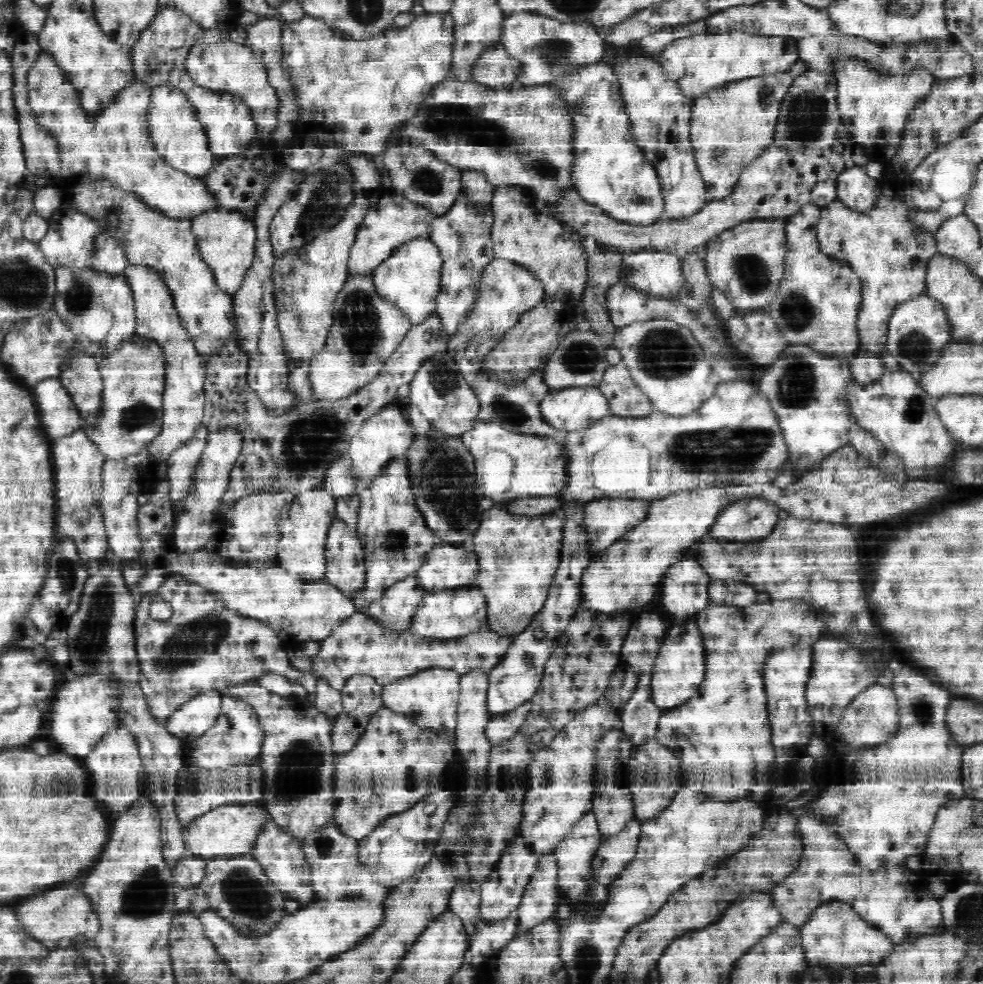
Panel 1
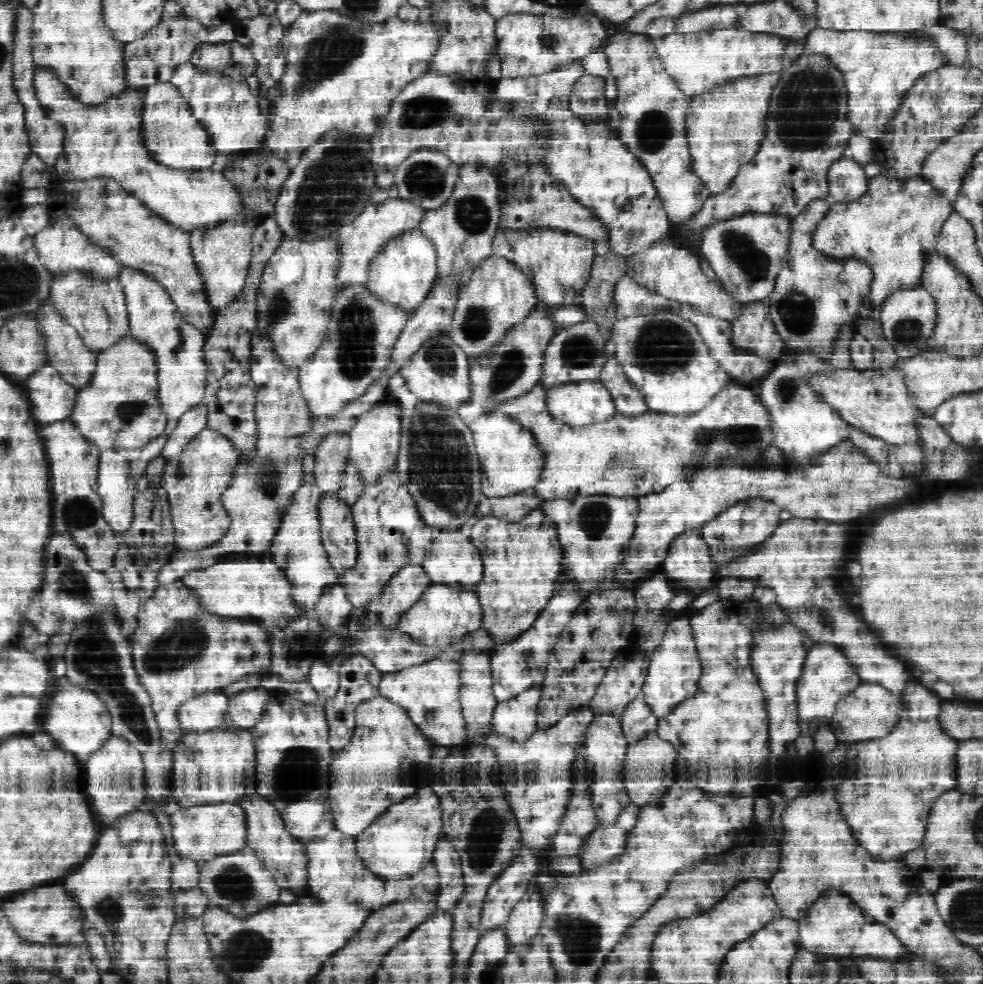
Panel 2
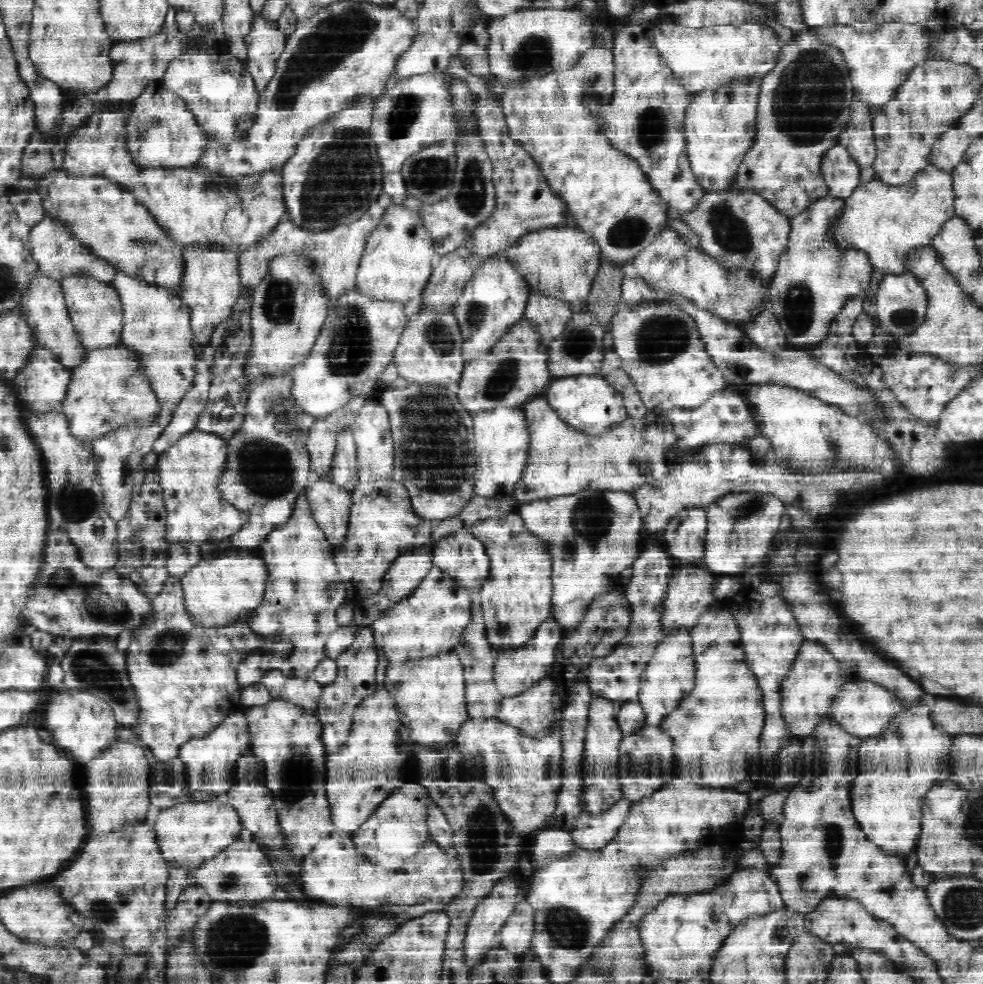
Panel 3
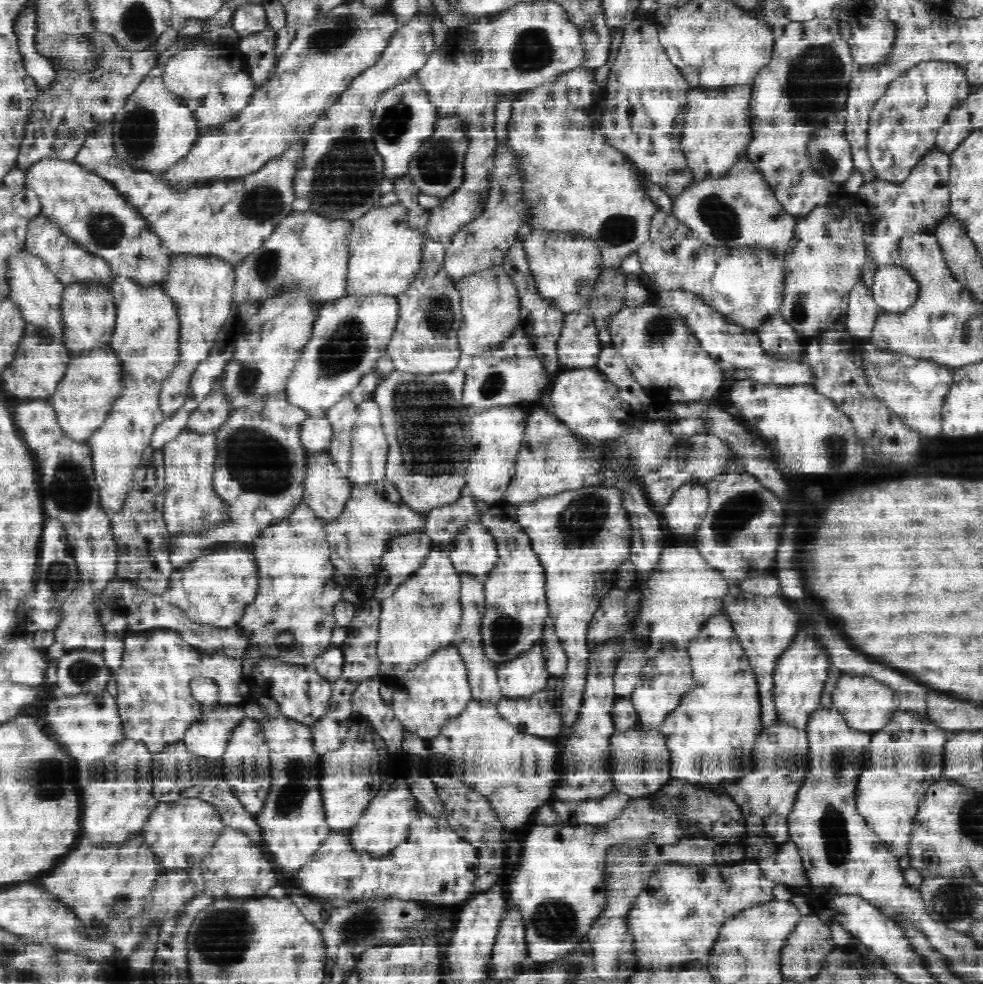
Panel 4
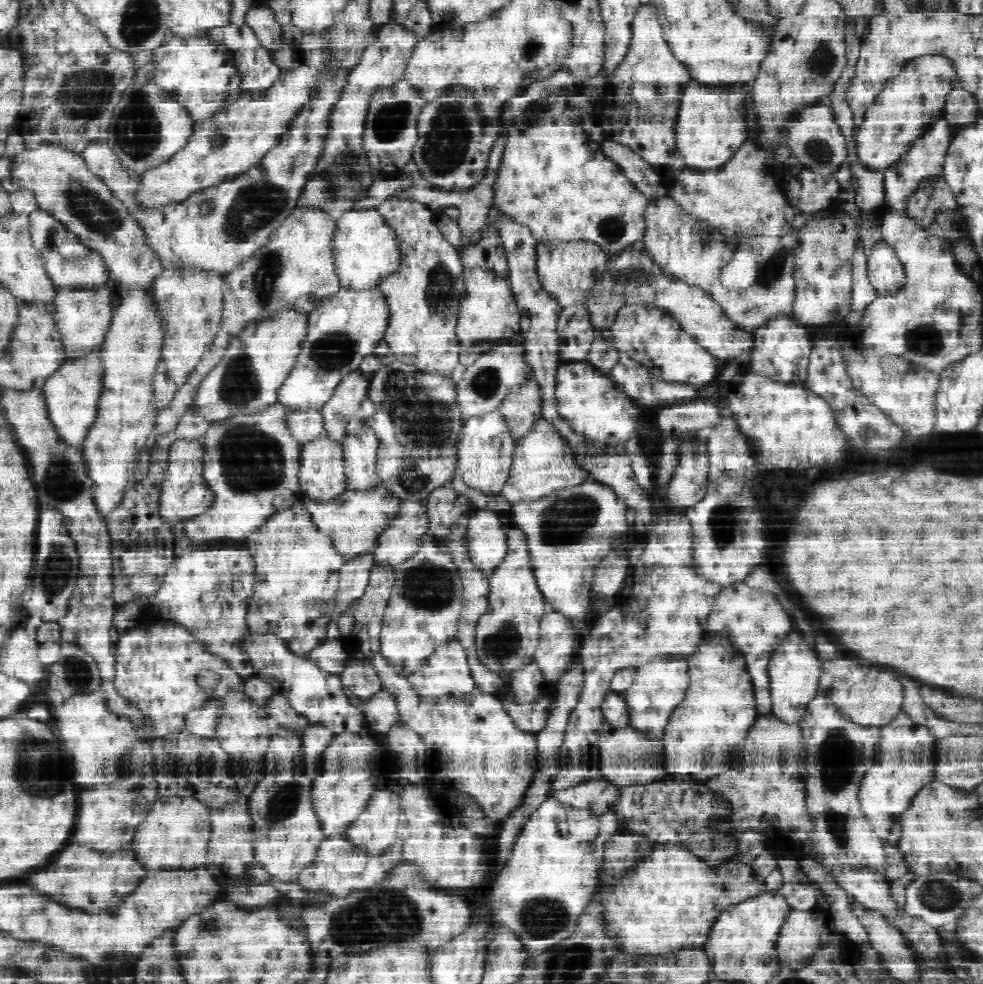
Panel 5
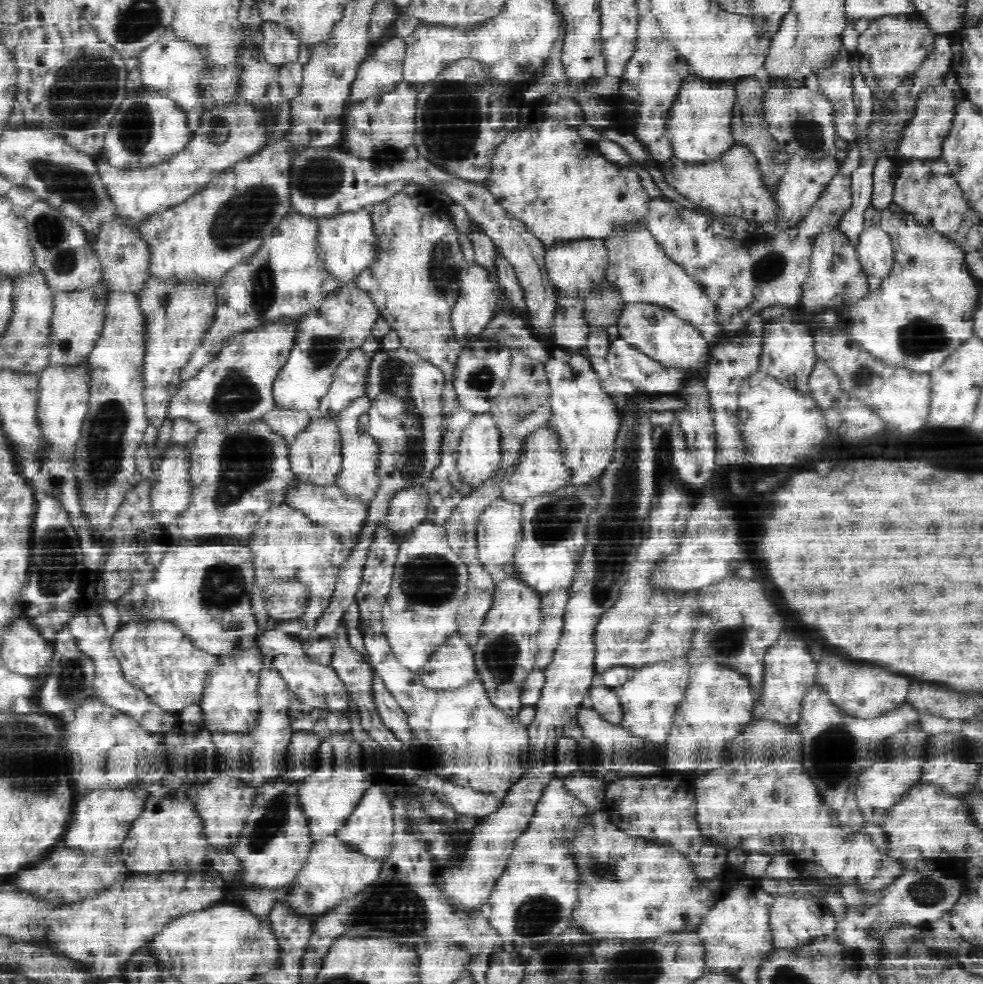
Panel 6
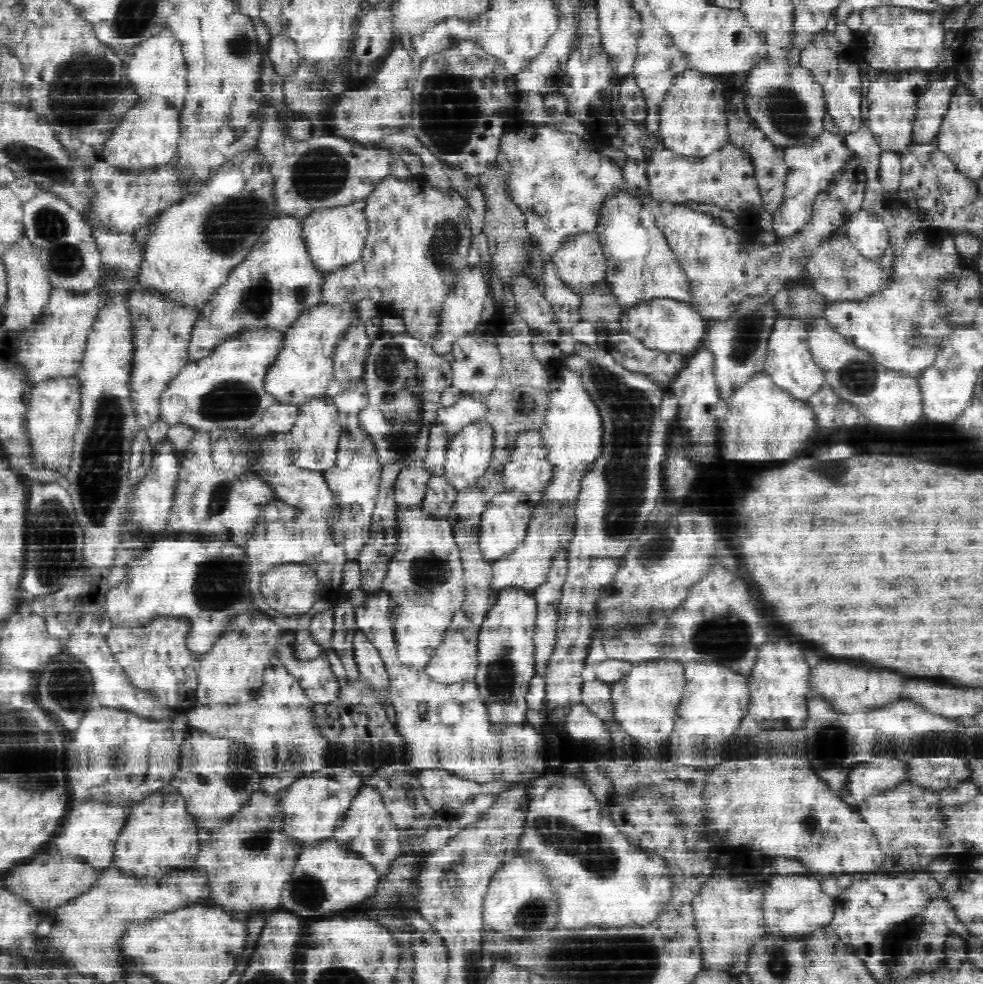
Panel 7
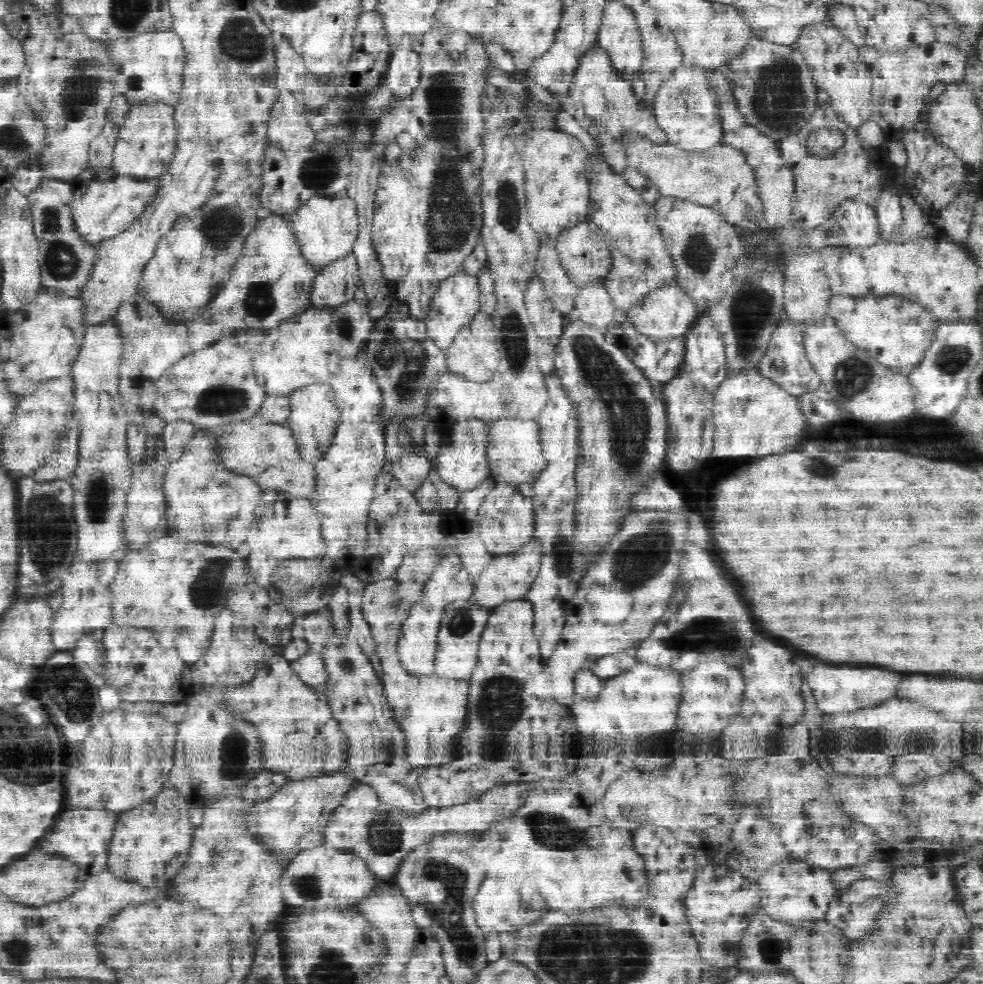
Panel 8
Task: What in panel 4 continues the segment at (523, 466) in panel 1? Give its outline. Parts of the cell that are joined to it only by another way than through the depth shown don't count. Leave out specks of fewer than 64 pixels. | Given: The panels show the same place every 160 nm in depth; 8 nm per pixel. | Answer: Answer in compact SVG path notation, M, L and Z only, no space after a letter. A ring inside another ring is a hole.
M508 405L494 407L480 414L472 416L469 436L469 463L465 472L465 492L469 493L476 500L487 503L489 506L503 502L507 486L511 483L513 472L515 471L516 459L523 441L525 431L525 421L527 420L528 410L516 408L518 405Z

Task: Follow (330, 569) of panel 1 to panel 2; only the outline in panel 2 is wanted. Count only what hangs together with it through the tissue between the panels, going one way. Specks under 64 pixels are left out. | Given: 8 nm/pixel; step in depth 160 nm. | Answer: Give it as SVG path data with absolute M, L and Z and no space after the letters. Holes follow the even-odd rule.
M323 492L317 500L317 513L321 528L321 541L332 567L338 571L339 578L357 561L357 542L351 506L344 499L340 499L337 492Z

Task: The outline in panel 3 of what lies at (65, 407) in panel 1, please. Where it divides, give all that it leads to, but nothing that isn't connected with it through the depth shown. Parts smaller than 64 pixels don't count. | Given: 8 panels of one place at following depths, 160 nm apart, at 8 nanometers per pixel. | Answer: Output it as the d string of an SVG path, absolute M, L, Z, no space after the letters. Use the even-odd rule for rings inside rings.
M36 344L28 356L28 362L24 368L20 368L16 378L12 380L12 390L14 390L14 394L18 394L20 400L30 402L26 406L34 412L50 412L52 409L60 411L60 402L64 398L65 392L68 391L71 374L71 368L61 364L59 357L52 352L52 349Z

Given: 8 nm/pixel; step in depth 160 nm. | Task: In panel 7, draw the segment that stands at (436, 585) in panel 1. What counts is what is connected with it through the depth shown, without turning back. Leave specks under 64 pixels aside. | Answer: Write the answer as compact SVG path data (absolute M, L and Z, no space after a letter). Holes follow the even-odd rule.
M500 492L481 514L477 537L479 538L479 550L486 560L496 560L510 554L528 534L527 528L534 516L537 502L524 492Z

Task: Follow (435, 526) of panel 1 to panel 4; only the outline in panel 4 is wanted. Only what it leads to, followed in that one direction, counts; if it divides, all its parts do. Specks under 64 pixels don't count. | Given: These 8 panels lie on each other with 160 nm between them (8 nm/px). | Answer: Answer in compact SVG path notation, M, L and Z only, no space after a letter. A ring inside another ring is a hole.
M460 368L442 374L392 370L373 392L372 399L380 407L381 427L388 443L385 479L418 513L425 514L432 507L454 502L465 493L471 424L462 404L465 379L466 374Z

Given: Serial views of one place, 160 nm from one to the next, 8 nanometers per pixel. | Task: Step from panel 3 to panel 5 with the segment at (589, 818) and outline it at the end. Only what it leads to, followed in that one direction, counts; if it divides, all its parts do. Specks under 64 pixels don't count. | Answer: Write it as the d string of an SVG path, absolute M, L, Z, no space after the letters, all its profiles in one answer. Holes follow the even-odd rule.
M590 777L561 791L554 791L553 794L564 804L600 816L612 808L617 799L617 786L608 782L608 779Z

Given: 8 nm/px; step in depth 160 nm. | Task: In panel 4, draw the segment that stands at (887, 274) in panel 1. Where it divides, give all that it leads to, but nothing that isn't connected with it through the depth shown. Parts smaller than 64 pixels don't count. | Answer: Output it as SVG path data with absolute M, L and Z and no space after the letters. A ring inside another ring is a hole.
M932 145L928 154L918 161L901 181L876 179L863 184L856 194L855 208L864 221L865 254L876 266L898 263L897 240L906 234L932 232L948 214L950 154Z

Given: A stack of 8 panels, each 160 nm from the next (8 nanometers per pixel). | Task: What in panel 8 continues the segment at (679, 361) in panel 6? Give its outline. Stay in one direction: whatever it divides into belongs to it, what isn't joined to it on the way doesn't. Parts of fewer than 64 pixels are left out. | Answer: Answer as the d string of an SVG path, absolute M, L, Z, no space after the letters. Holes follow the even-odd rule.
M668 283L666 286L660 286L648 292L640 304L624 313L622 317L632 321L640 333L654 340L670 340L688 334L694 328L701 313L702 310L698 308L690 295L680 292L680 286Z

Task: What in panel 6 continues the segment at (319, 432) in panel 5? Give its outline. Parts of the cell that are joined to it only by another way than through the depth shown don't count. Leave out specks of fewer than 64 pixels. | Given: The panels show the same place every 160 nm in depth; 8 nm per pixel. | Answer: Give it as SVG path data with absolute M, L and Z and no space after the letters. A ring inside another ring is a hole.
M277 407L263 417L263 422L280 436L296 436L310 422L312 413Z

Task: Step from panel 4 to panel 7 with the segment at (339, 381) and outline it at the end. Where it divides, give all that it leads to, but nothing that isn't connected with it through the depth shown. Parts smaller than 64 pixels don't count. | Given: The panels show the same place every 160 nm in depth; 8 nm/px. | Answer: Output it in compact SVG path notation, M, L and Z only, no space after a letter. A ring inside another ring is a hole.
M361 302L326 304L305 310L283 333L281 348L274 364L264 375L264 389L281 403L300 406L308 397L327 392L333 386L333 362L341 334L363 309Z

